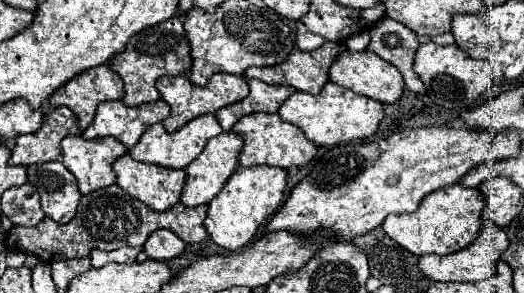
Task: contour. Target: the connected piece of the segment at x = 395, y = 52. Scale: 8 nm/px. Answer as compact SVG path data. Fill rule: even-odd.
M383 17L371 27L371 43L367 45L367 51L395 65L403 75L405 87L409 91L423 93L425 87L421 85L421 79L413 73L413 55L417 47L417 35L413 35L413 31L399 21Z

